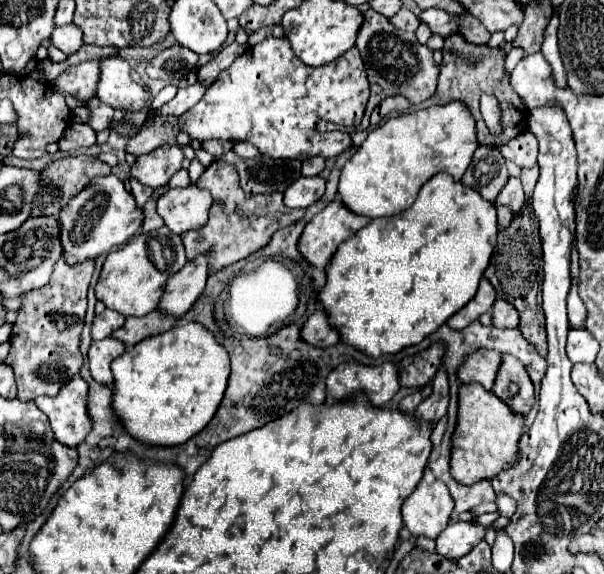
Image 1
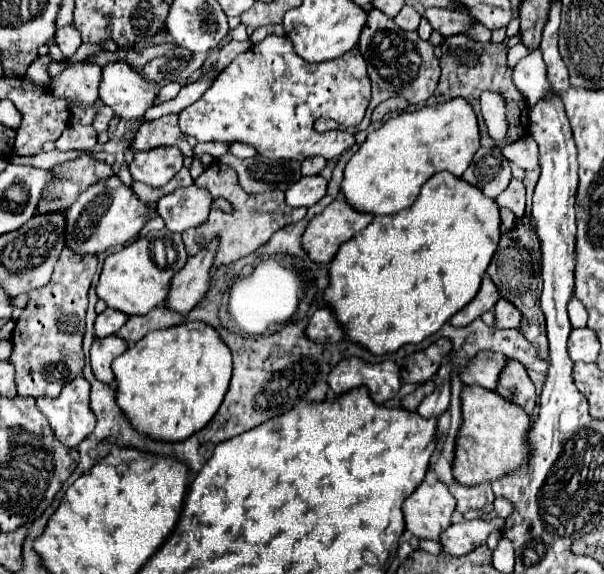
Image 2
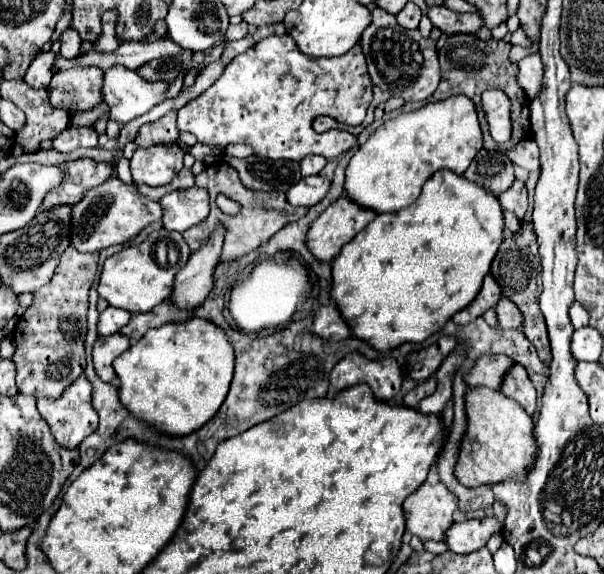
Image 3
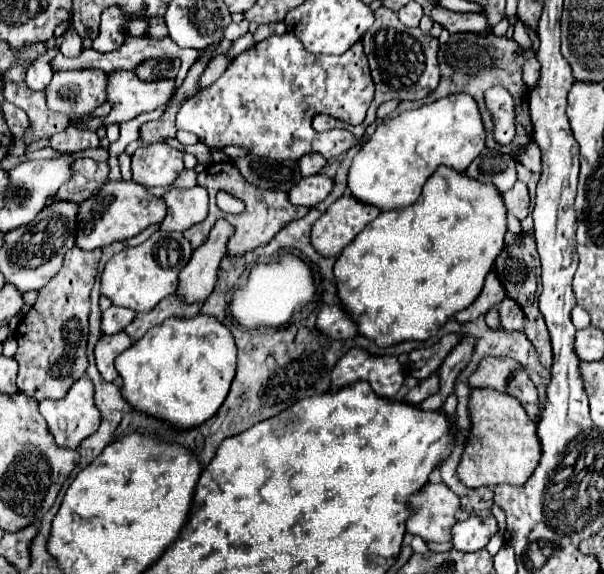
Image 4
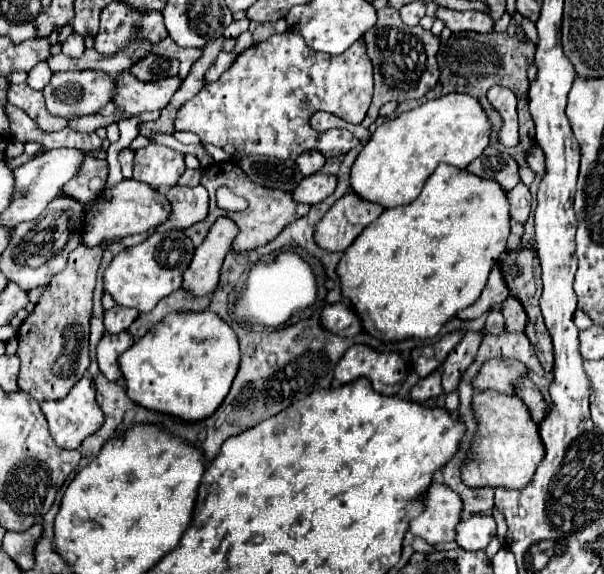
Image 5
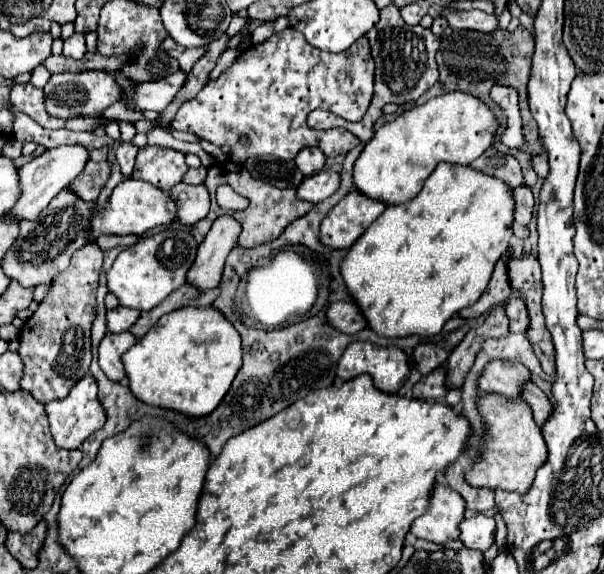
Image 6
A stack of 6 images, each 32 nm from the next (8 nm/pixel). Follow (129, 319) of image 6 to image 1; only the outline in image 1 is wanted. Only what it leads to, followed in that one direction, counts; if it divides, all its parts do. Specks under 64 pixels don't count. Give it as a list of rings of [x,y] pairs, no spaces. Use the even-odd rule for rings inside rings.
[[[104,310],[102,314],[96,314],[92,320],[92,340],[102,340],[108,338],[114,330],[118,330],[124,324],[124,316],[114,312],[114,310]]]

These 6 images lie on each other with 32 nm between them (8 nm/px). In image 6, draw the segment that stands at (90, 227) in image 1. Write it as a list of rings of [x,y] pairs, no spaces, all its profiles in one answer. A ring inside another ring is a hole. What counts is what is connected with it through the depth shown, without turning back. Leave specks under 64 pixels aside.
[[[134,178],[122,180],[112,190],[112,194],[102,210],[98,210],[98,204],[94,204],[94,208],[96,208],[96,212],[92,214],[92,228],[88,234],[90,244],[94,244],[100,238],[100,234],[108,234],[108,236],[144,234],[156,226],[170,224],[176,218],[176,204],[174,204],[174,200],[168,198],[168,194],[164,194],[162,190],[154,188],[148,182],[134,180]]]

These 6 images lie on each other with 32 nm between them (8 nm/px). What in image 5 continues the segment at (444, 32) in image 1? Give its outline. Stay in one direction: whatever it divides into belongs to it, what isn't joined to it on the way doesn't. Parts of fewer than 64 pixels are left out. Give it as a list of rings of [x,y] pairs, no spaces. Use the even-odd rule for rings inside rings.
[[[438,8],[434,18],[442,20],[452,32],[492,32],[492,18],[486,12],[456,12],[448,8]]]

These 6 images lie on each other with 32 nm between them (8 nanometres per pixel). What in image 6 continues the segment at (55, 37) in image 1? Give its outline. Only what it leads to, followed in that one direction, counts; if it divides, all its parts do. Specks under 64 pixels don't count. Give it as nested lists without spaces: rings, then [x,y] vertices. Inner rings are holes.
[[[72,34],[68,40],[64,40],[64,56],[80,60],[86,54],[86,44],[84,44],[84,36],[82,34]]]

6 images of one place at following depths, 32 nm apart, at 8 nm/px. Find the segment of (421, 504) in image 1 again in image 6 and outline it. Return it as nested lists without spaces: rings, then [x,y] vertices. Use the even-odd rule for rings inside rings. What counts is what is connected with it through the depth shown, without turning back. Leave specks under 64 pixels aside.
[[[434,484],[430,496],[430,510],[412,522],[410,532],[416,538],[424,538],[436,544],[458,540],[458,526],[464,520],[464,508],[466,502],[458,492],[448,486]]]

